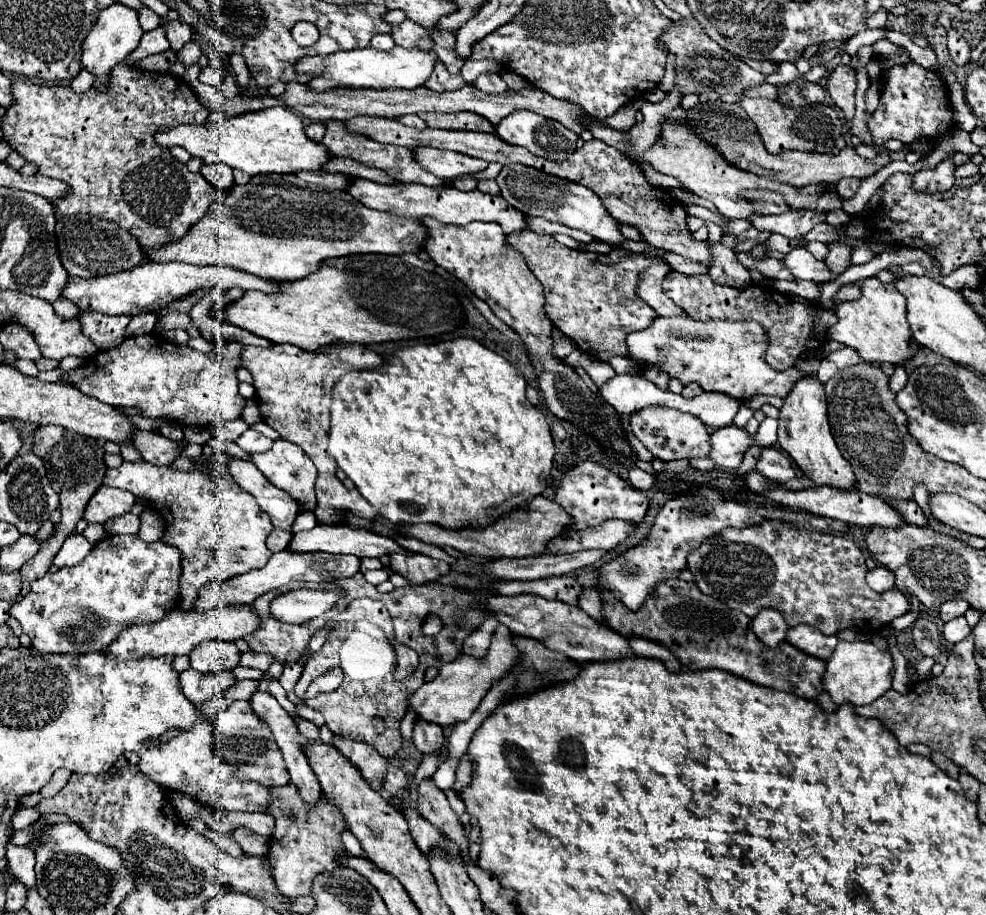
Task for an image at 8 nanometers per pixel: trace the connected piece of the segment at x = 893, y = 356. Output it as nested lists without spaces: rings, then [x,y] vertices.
[[[876,277],[862,279],[862,295],[856,301],[836,305],[838,323],[830,327],[830,339],[854,347],[862,361],[888,361],[902,363],[910,357],[908,343],[912,339],[910,325],[906,321],[906,299],[896,291],[894,283],[882,283]]]

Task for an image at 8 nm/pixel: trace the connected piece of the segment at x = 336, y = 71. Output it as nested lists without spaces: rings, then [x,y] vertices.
[[[394,47],[392,51],[376,51],[376,49],[354,49],[354,51],[338,51],[334,55],[324,55],[322,59],[308,57],[298,59],[294,63],[296,71],[308,73],[312,77],[322,77],[336,81],[342,87],[370,87],[370,89],[414,89],[424,85],[424,81],[430,77],[432,67],[436,61],[436,53],[424,53],[418,49],[402,49]]]

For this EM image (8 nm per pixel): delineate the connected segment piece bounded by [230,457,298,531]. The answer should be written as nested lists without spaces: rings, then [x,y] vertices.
[[[230,457],[230,475],[234,475],[234,481],[242,489],[254,495],[262,511],[270,515],[276,529],[290,531],[290,525],[298,515],[298,507],[296,501],[286,495],[286,491],[274,487],[250,461],[244,461],[240,457]]]

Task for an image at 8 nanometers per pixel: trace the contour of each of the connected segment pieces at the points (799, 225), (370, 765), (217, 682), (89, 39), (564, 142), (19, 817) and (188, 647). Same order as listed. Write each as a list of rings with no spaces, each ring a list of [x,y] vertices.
[[[788,211],[782,215],[758,215],[756,219],[750,217],[756,229],[760,231],[770,231],[770,233],[780,233],[788,237],[800,237],[806,235],[816,223],[826,221],[826,213],[814,211]]]
[[[332,735],[334,745],[352,761],[360,767],[362,775],[368,779],[368,783],[380,791],[382,787],[382,775],[388,769],[388,759],[378,755],[378,751],[374,751],[374,747],[370,747],[364,741],[356,741],[356,739],[344,739],[344,735]]]
[[[186,669],[180,673],[180,689],[186,695],[190,703],[196,707],[204,701],[210,701],[214,695],[222,693],[230,685],[234,685],[230,671],[218,671],[218,673],[198,673],[194,669]]]
[[[116,1],[98,13],[96,25],[90,29],[90,33],[86,35],[86,39],[82,43],[82,69],[96,75],[96,83],[94,83],[96,89],[104,87],[104,83],[108,79],[106,75],[110,73],[110,69],[114,65],[118,65],[130,51],[134,51],[138,47],[142,35],[144,35],[144,31],[138,23],[138,13],[132,7]]]
[[[514,111],[512,115],[504,117],[496,125],[496,135],[502,137],[510,145],[526,147],[534,155],[546,157],[546,159],[552,159],[552,161],[568,159],[576,151],[576,139],[578,139],[578,135],[572,133],[572,131],[568,131],[562,123],[558,123],[554,119],[544,119],[542,115],[532,113],[532,111]]]
[[[24,807],[24,809],[18,809],[18,811],[14,813],[14,819],[12,819],[12,827],[14,827],[14,829],[26,829],[30,823],[38,821],[38,817],[40,817],[40,813],[38,813],[38,811],[34,811],[32,807]]]
[[[232,603],[228,607],[214,607],[204,613],[196,611],[170,611],[162,621],[150,623],[150,625],[134,625],[120,633],[120,637],[104,651],[110,657],[118,659],[140,659],[146,655],[188,655],[198,643],[210,641],[210,639],[222,639],[222,641],[234,641],[244,635],[250,635],[250,631],[260,627],[260,615],[252,605]]]

